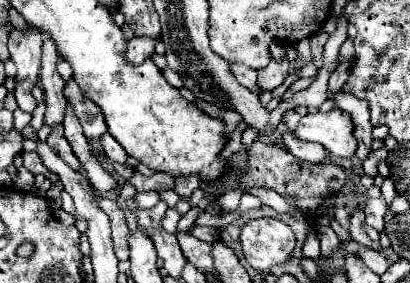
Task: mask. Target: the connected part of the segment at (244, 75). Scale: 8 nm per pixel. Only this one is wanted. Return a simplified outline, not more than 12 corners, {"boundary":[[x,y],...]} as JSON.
{"boundary":[[230,61],[230,71],[244,87],[260,93],[256,71]]}

